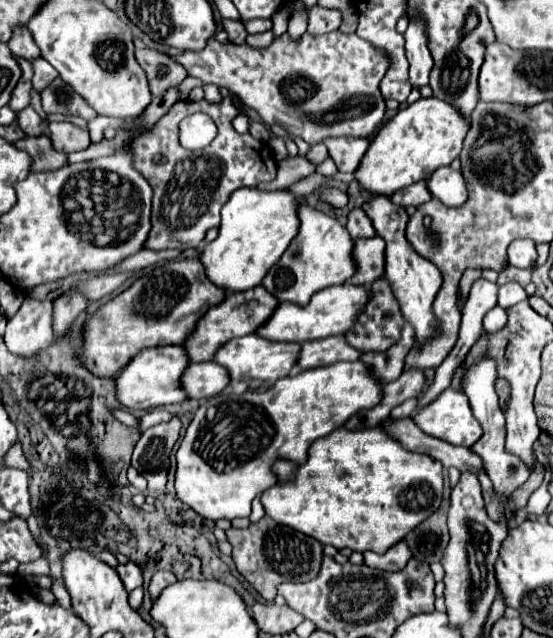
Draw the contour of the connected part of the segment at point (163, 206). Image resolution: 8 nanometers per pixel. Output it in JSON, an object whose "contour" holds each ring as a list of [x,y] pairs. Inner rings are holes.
{"contour":[[[229,97],[219,105],[203,101],[179,101],[165,117],[155,125],[155,129],[139,137],[133,145],[135,169],[153,187],[153,211],[151,211],[151,233],[145,243],[147,249],[197,249],[211,227],[221,223],[221,207],[227,203],[229,195],[239,187],[255,187],[275,179],[277,163],[273,159],[271,147],[251,135],[239,135],[231,121],[239,115]],[[197,111],[207,113],[219,127],[217,139],[201,151],[187,151],[177,141],[179,121]]]}

